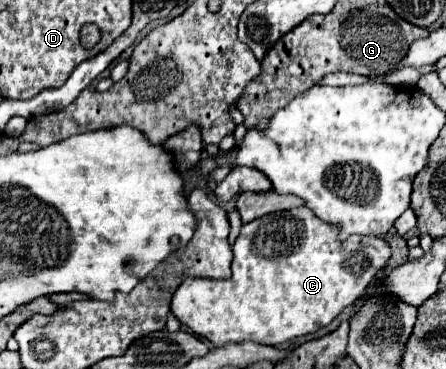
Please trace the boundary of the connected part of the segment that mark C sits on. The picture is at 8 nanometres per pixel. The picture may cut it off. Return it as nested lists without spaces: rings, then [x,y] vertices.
[[[297,207],[281,213],[269,213],[247,225],[233,245],[233,277],[231,279],[205,279],[187,277],[175,291],[171,301],[173,315],[213,345],[225,345],[229,341],[243,343],[255,341],[261,345],[281,345],[295,337],[317,331],[329,325],[345,307],[359,299],[371,279],[385,267],[391,257],[391,249],[383,237],[367,237],[361,243],[361,235],[351,235],[339,241],[339,227],[323,223],[307,207]]]

